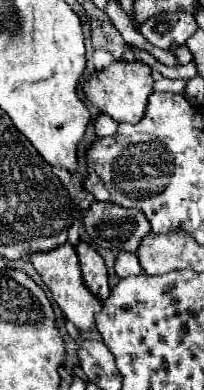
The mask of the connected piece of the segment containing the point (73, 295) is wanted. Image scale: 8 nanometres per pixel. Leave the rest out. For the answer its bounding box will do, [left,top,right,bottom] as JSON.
[30,244,102,332]

